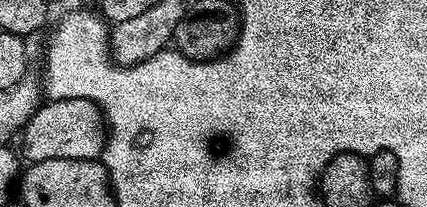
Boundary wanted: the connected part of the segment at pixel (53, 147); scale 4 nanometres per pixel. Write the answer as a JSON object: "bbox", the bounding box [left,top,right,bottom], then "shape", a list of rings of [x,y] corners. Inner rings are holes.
{"bbox":[19,98,106,164],"shape":[[[86,98],[48,100],[41,103],[19,133],[19,151],[28,164],[50,162],[50,158],[95,160],[104,151],[106,125],[100,109]],[[24,151],[24,152],[23,152]]]}

